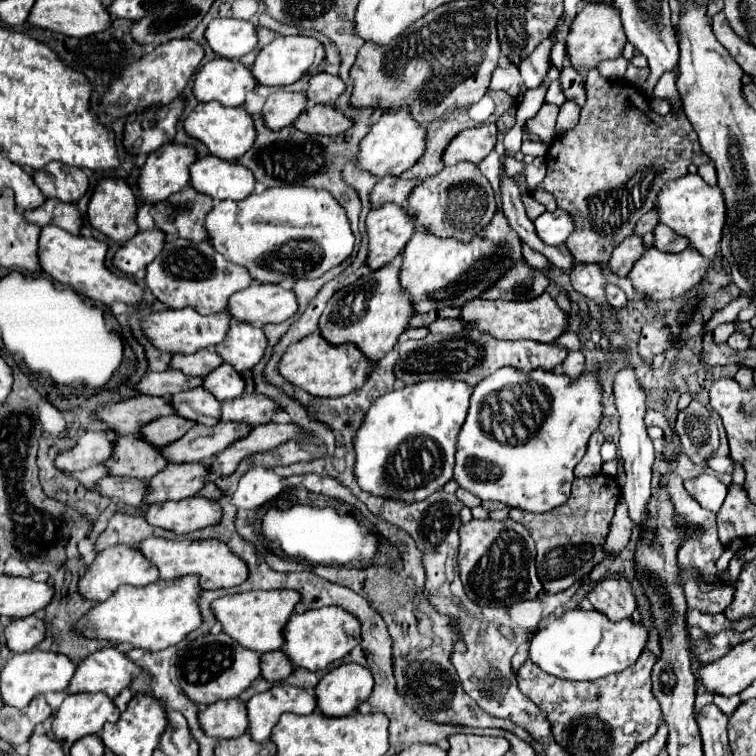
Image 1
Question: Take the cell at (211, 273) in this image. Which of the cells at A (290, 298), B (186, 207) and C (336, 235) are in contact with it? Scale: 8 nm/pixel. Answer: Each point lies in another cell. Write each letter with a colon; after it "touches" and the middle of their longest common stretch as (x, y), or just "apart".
A: touches (236, 292)
B: touches (187, 238)
C: touches (229, 261)

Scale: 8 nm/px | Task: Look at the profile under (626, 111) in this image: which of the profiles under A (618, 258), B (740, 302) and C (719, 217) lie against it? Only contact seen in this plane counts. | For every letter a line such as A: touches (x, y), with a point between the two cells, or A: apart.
A: touches (617, 245)
B: apart
C: touches (664, 186)

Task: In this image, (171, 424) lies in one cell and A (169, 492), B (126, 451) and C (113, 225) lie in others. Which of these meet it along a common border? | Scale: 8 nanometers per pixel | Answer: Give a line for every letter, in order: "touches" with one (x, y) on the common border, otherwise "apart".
A: apart
B: touches (149, 441)
C: apart

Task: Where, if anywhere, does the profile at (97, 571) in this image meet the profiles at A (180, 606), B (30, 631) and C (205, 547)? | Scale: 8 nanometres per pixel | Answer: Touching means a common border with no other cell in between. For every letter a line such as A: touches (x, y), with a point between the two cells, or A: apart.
A: touches (128, 585)
B: apart
C: touches (150, 561)

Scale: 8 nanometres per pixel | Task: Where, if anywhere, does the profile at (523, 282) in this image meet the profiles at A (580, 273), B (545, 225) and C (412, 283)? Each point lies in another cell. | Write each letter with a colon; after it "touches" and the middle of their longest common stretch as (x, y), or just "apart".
A: apart
B: apart
C: touches (500, 277)

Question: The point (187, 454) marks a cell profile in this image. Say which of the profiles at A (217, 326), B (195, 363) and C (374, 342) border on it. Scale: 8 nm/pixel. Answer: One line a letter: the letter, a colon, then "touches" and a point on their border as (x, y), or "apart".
A: apart
B: apart
C: apart

